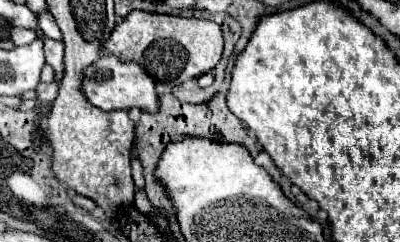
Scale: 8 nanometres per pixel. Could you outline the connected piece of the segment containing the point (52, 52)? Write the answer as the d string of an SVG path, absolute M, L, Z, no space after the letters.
M43 38L45 44L45 58L47 64L51 64L57 72L57 82L63 78L63 42L61 40L53 40L53 38Z

